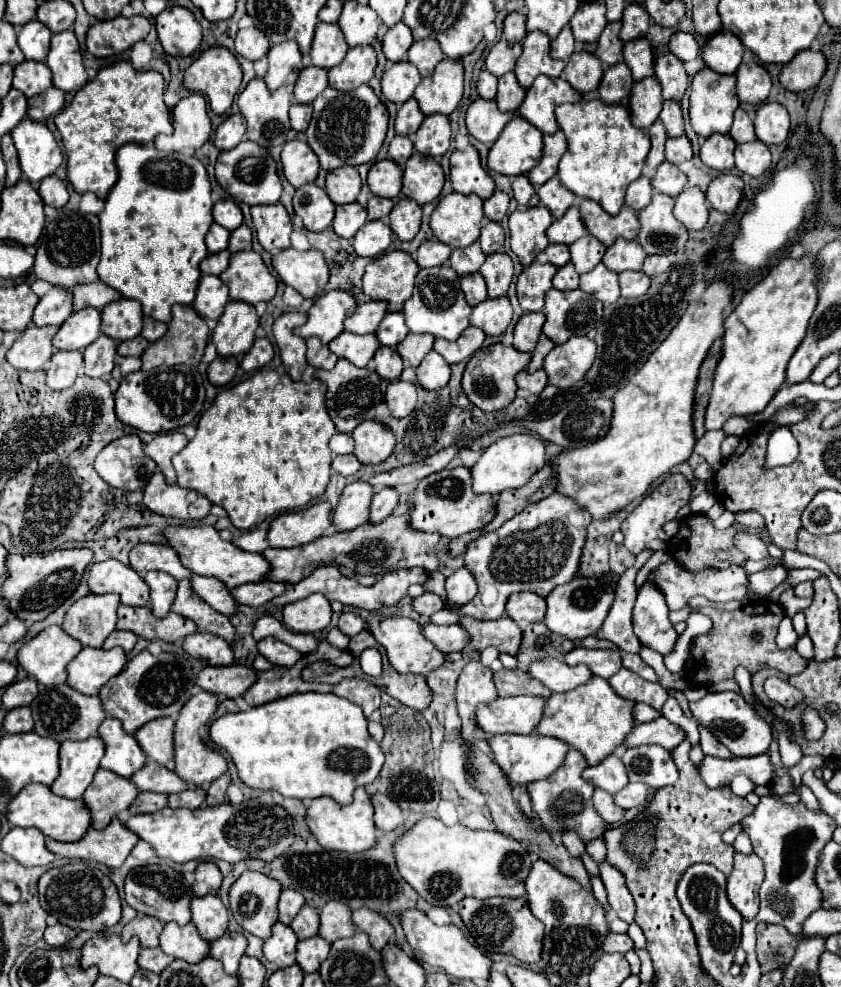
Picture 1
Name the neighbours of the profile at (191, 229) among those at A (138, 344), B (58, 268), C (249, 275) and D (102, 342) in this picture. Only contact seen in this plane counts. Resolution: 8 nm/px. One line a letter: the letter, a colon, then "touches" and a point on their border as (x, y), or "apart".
A: apart
B: touches (100, 247)
C: apart
D: apart

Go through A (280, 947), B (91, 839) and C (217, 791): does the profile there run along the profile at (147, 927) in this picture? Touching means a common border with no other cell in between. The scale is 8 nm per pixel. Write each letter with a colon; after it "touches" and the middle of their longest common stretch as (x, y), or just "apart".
A: apart
B: apart
C: apart

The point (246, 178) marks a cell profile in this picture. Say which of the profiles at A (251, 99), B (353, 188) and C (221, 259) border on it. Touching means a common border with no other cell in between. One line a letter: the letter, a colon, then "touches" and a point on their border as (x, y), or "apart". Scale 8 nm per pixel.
A: touches (256, 143)
B: apart
C: apart

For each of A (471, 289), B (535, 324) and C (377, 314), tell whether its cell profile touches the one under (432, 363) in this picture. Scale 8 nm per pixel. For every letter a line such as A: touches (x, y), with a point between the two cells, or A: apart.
A: apart
B: apart
C: apart

